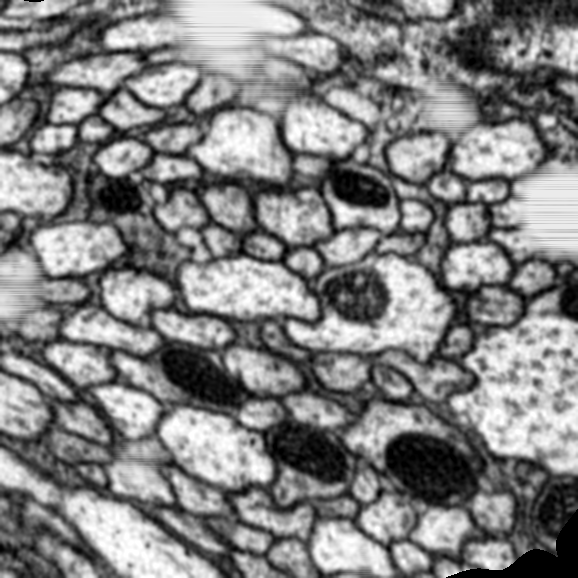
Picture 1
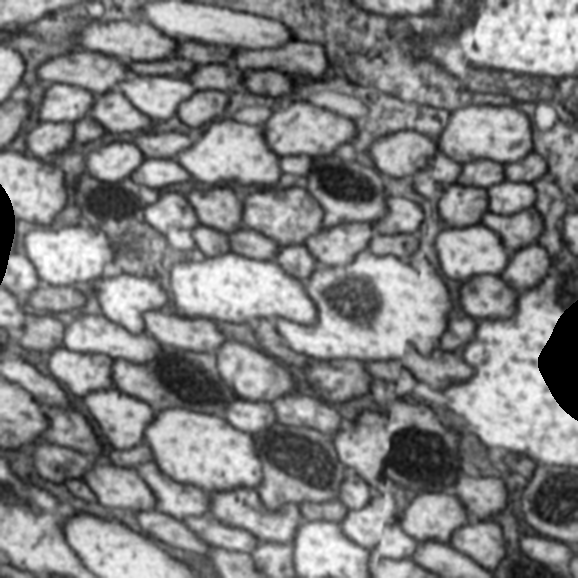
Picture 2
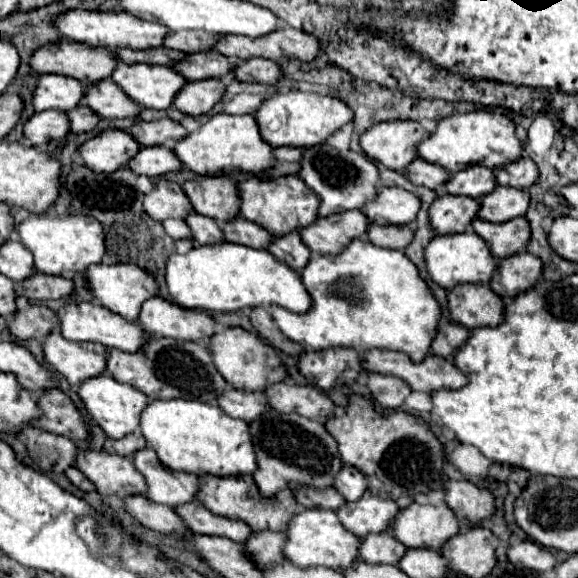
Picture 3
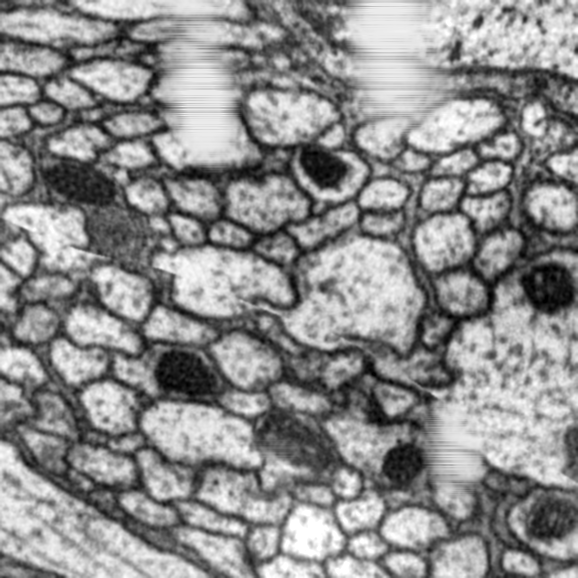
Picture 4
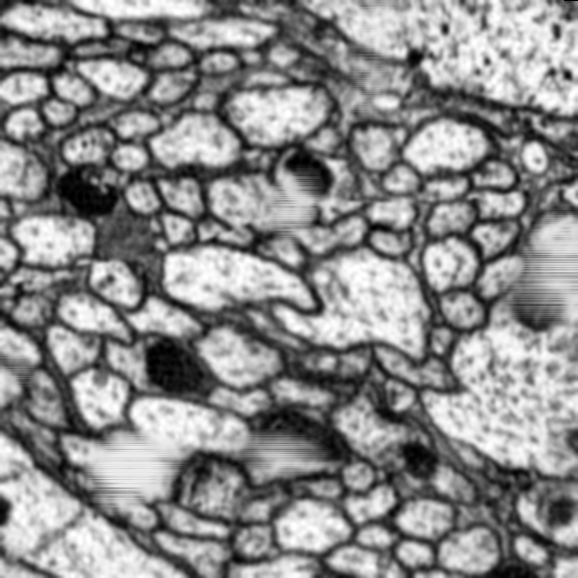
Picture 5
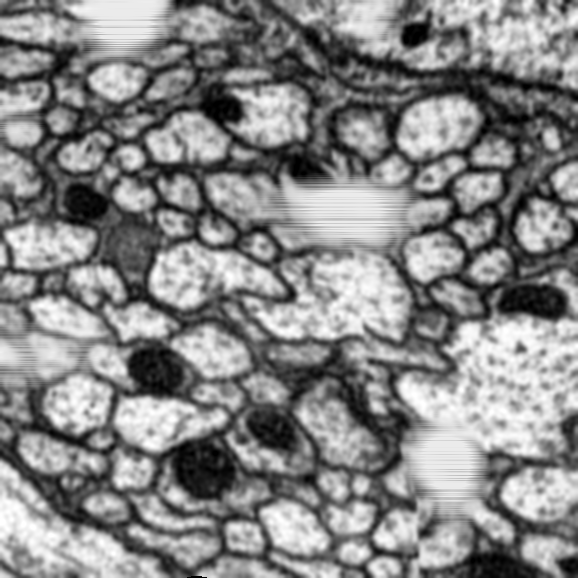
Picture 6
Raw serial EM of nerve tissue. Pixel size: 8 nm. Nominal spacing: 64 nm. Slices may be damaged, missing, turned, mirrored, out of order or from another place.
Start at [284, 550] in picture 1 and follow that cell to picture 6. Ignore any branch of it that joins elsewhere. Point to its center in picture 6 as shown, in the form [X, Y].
[243, 536]

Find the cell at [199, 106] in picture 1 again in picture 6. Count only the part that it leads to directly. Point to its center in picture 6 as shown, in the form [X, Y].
[171, 82]

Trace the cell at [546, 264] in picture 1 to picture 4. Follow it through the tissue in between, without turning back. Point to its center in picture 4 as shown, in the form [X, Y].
[497, 252]

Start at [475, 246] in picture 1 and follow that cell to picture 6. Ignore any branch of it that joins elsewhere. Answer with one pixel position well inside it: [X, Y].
[434, 255]

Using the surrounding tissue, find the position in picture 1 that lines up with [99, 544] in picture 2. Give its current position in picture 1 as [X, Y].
[109, 528]

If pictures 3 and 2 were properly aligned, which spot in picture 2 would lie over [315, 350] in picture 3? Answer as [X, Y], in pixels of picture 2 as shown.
[313, 359]

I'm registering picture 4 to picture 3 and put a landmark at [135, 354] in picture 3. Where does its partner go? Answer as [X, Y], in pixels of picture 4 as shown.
[145, 360]

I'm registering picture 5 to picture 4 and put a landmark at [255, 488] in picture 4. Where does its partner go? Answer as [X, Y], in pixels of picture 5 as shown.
[252, 490]

